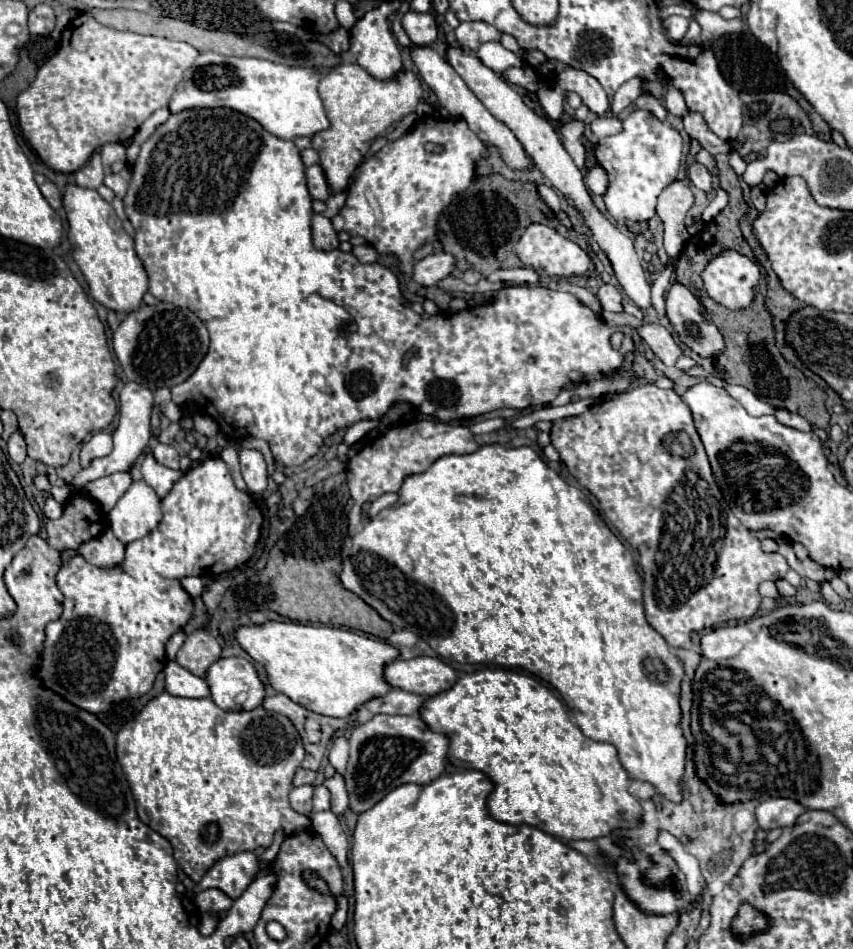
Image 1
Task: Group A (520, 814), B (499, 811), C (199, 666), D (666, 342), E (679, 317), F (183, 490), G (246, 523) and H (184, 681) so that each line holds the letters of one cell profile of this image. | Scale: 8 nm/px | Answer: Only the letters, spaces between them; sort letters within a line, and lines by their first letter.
A B
C
D
E
F G
H

